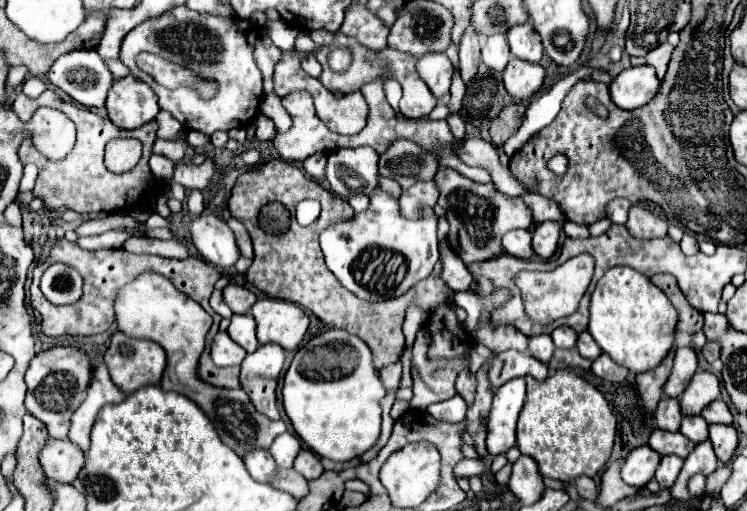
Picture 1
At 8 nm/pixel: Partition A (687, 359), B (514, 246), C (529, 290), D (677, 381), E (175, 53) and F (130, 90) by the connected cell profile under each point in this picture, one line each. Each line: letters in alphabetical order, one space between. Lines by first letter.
A D
B
C
E
F

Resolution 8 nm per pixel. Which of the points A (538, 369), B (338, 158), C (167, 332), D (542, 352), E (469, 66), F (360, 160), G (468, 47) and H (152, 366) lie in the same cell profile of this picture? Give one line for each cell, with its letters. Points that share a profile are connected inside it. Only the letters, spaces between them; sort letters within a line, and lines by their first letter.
A
B F
C
D
E G
H

